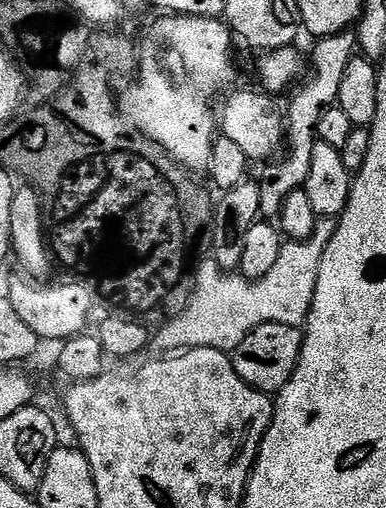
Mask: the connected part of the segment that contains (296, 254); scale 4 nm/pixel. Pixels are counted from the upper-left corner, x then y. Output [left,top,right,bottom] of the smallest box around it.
[152,219,337,354]

